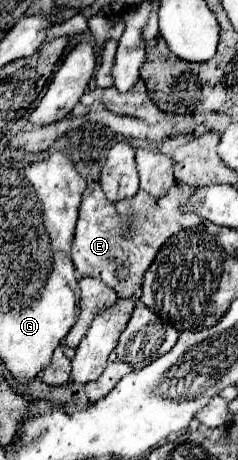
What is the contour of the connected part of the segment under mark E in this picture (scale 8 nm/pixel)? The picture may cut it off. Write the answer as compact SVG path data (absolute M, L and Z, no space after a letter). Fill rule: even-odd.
M174 184L162 198L154 198L148 192L140 190L136 196L120 202L106 200L100 186L94 186L92 192L84 194L80 202L80 216L72 246L72 262L78 276L98 276L104 284L114 288L120 298L130 298L136 290L142 288L144 272L154 262L158 250L164 242L181 230L202 224L204 220L194 214L182 214L180 204L188 200L188 196L196 188L186 184ZM126 268L128 280L120 282L116 278L116 270Z

